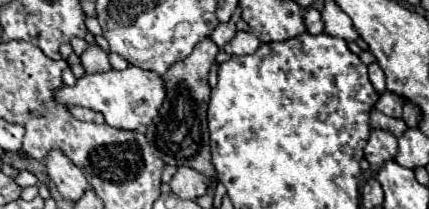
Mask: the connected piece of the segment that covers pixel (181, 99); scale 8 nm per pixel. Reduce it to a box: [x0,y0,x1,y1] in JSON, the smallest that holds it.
[144,38,220,178]

